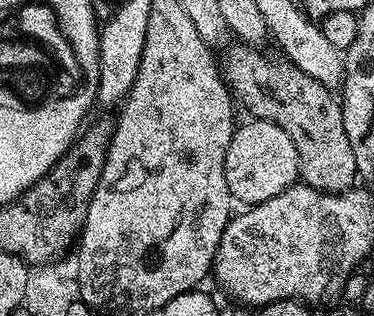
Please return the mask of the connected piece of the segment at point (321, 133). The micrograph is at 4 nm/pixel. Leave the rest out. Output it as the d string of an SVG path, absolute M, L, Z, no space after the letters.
M244 43L234 44L230 47L225 62L221 61L219 65L229 92L233 94L234 102L242 101L250 118L275 123L279 127L283 127L283 131L287 131L287 135L291 135L291 143L295 143L295 151L299 151L301 160L299 177L304 184L324 193L345 192L358 180L358 175L354 152L351 151L347 134L343 129L341 102L335 96L334 90L319 83L318 79L313 79L311 75L305 74L299 67L286 63L280 56L277 56L278 58L268 57L267 54L260 53L262 51L260 48Z

